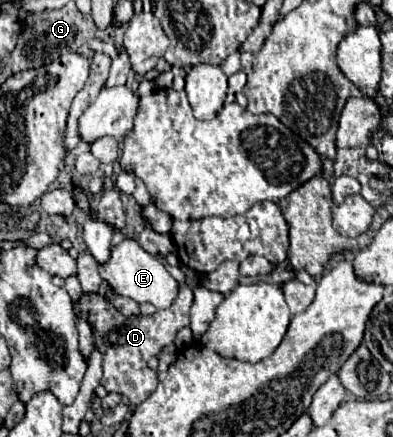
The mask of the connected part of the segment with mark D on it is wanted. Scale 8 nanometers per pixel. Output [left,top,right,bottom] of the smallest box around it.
[75,285,193,407]

